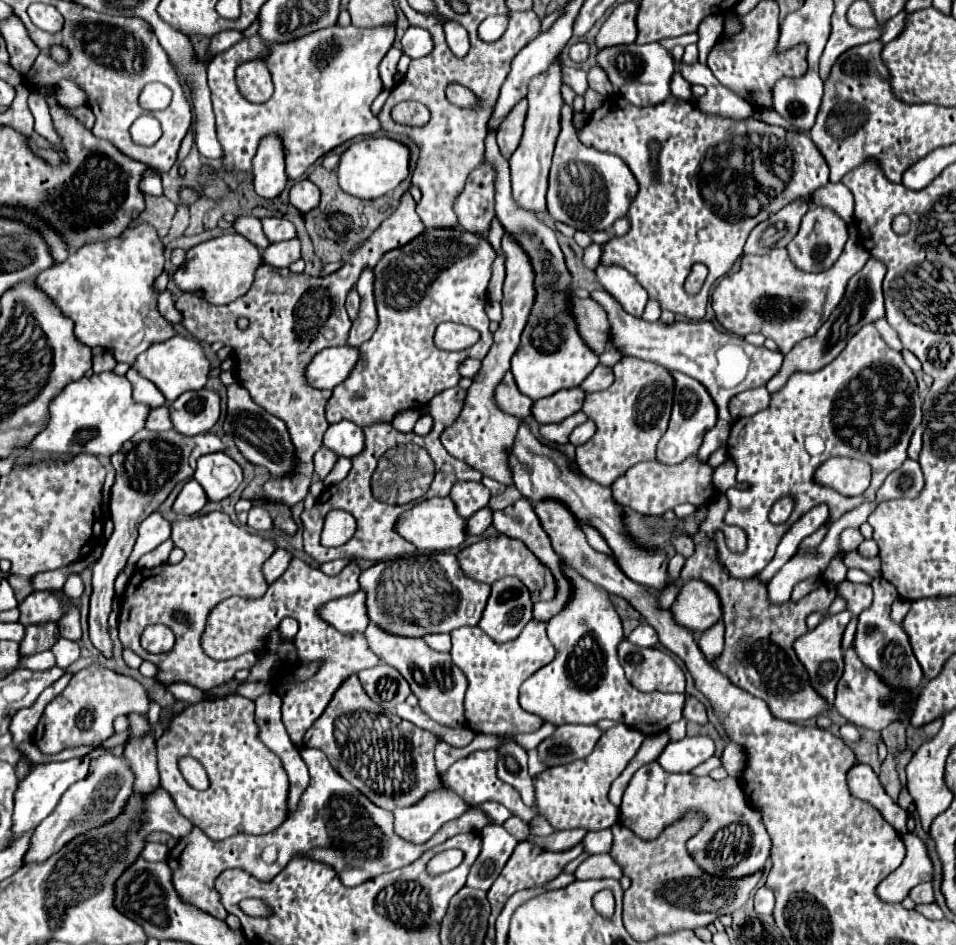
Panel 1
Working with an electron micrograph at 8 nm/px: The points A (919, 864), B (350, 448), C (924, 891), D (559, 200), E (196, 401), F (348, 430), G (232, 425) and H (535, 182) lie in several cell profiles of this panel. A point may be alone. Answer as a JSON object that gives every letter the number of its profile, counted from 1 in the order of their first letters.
{"A":1,"B":2,"C":3,"D":4,"E":5,"F":2,"G":6,"H":7}

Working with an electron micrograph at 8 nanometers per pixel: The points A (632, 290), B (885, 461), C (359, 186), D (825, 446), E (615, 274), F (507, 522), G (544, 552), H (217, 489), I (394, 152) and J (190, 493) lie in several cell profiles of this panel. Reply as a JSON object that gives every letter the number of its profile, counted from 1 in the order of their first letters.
{"A":1,"B":2,"C":3,"D":2,"E":1,"F":4,"G":4,"H":5,"I":3,"J":6}

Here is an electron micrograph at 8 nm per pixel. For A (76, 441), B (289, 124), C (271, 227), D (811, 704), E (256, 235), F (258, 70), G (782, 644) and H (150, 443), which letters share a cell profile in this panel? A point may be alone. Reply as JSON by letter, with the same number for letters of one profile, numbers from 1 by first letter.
{"A":1,"B":2,"C":3,"D":4,"E":5,"F":6,"G":4,"H":7}

